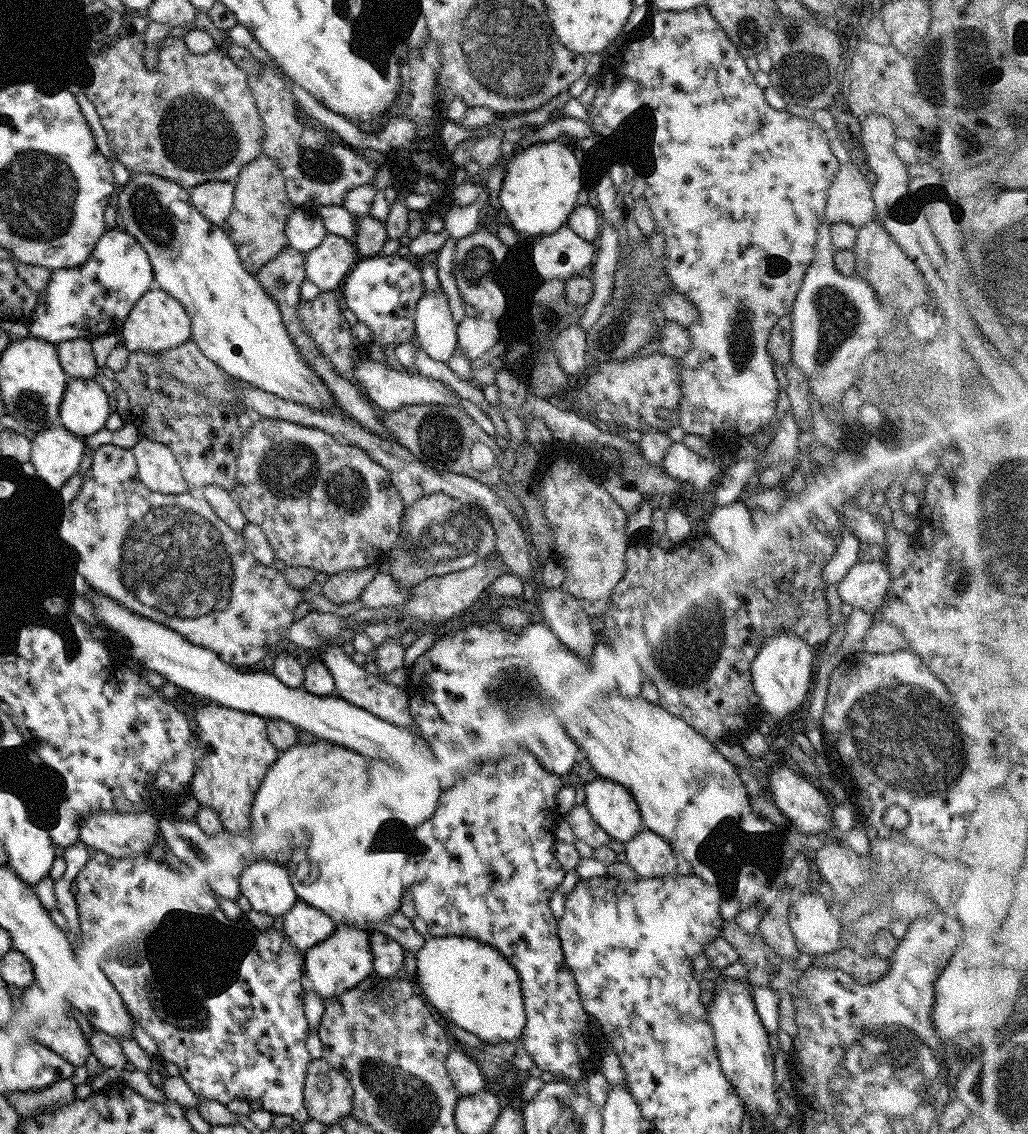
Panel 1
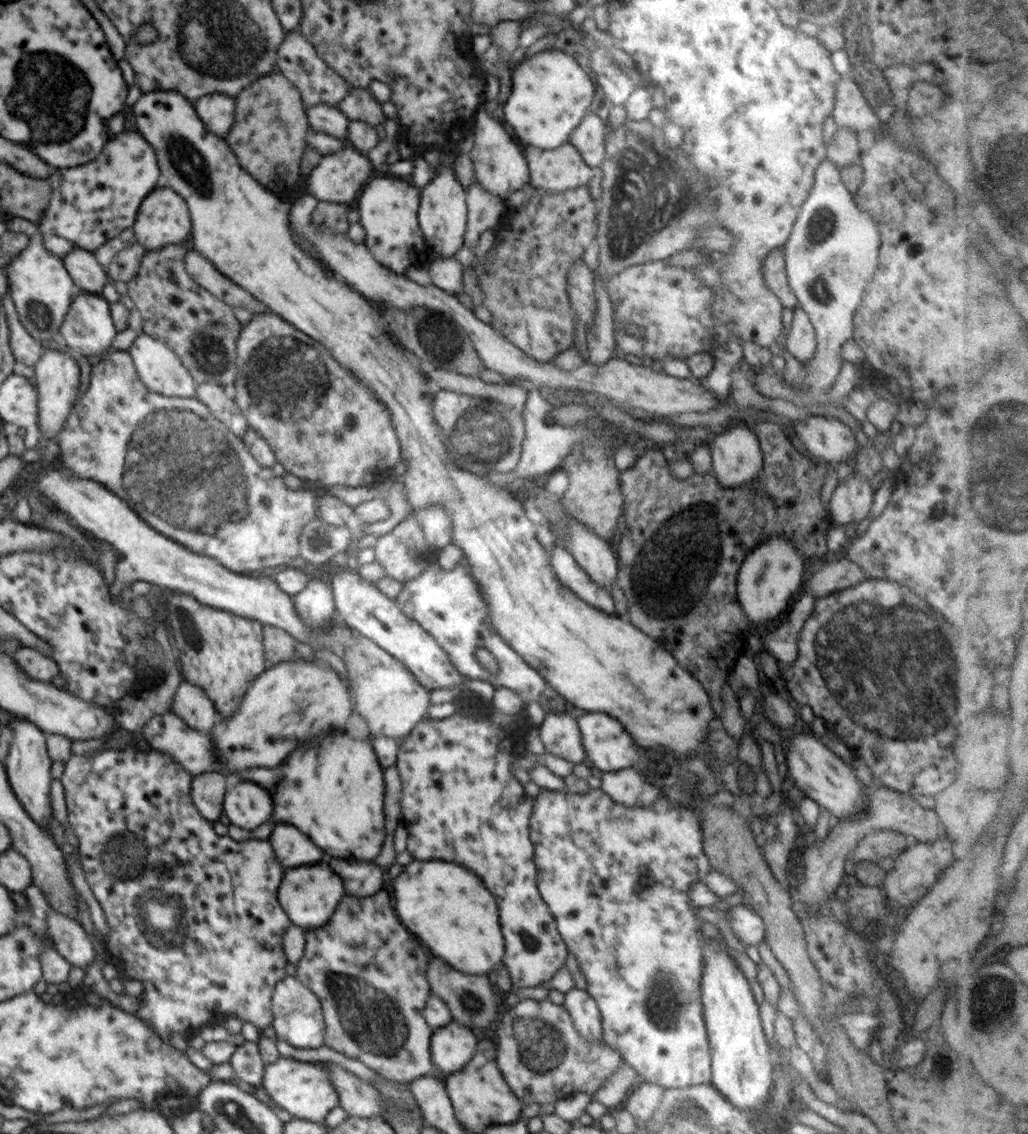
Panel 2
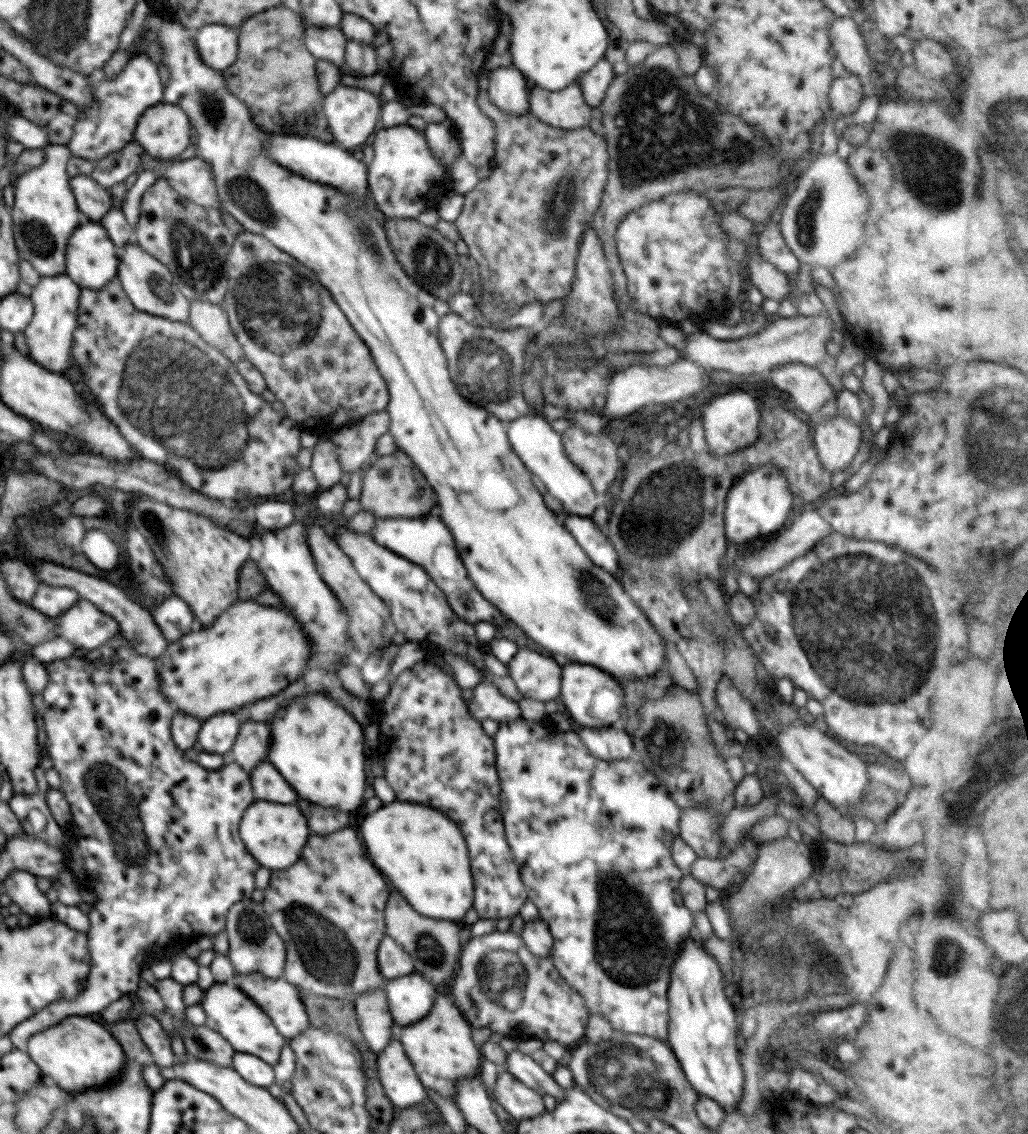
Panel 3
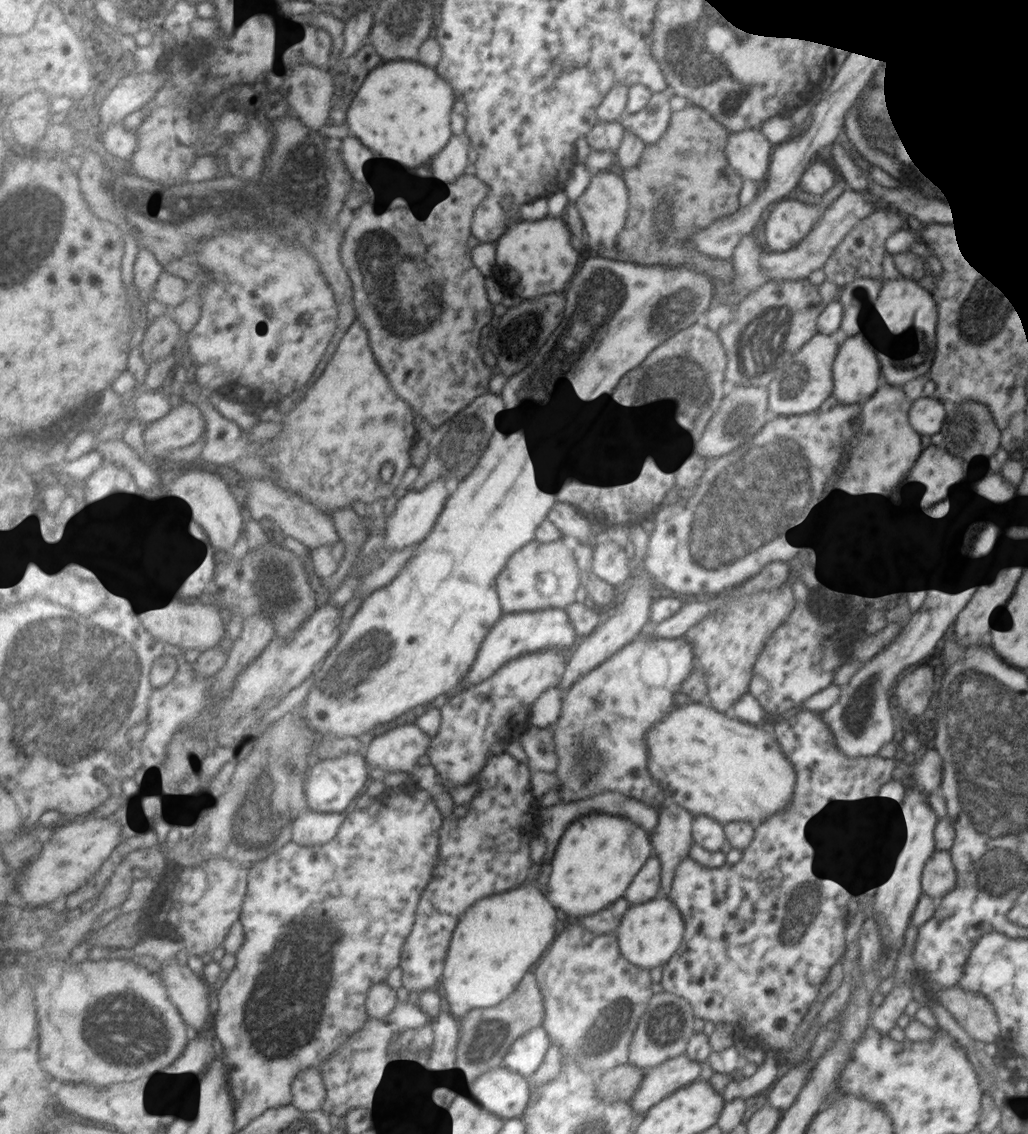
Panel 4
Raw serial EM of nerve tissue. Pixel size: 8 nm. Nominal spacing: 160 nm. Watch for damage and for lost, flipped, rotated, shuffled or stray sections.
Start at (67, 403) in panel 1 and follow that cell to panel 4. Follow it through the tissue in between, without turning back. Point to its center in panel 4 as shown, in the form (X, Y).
(855, 371)

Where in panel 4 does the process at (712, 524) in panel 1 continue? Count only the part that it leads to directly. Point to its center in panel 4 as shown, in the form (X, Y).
(201, 495)

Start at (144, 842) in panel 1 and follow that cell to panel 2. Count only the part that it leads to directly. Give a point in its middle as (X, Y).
(56, 712)

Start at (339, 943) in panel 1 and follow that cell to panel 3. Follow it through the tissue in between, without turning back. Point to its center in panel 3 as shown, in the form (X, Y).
(276, 834)

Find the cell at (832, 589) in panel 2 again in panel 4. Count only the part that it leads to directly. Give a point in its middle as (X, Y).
(194, 627)

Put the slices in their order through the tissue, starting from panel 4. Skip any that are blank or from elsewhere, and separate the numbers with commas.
4, 3, 2, 1

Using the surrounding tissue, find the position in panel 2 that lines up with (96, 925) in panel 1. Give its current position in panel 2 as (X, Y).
(88, 828)

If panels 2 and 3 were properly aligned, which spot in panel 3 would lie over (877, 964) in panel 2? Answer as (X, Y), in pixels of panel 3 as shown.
(840, 926)

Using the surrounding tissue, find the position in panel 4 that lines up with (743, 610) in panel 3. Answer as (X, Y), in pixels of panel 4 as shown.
(188, 682)

